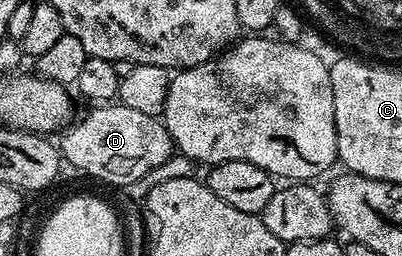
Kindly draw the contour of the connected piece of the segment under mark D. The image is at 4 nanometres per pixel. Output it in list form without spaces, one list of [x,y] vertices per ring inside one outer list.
[[[119,101],[111,105],[96,105],[88,110],[92,111],[63,128],[59,136],[58,146],[67,166],[69,163],[104,183],[113,183],[124,189],[129,183],[138,181],[138,177],[146,177],[150,169],[158,169],[162,161],[173,155],[174,144],[170,133],[157,116],[126,109],[126,105]]]

